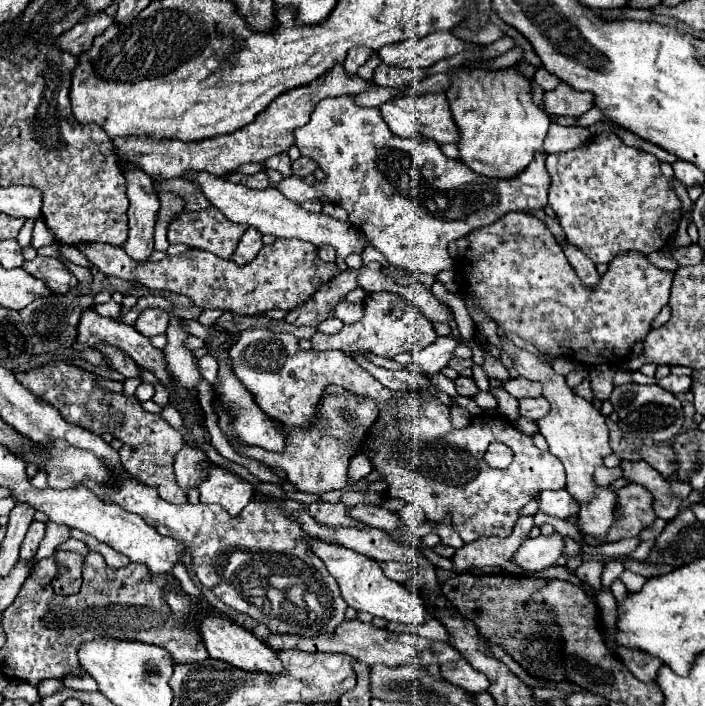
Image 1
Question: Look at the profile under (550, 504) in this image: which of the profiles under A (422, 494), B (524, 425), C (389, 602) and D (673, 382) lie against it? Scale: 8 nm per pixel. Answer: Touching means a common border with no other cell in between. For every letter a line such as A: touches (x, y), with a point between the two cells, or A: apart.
A: touches (552, 489)
B: apart
C: apart
D: apart

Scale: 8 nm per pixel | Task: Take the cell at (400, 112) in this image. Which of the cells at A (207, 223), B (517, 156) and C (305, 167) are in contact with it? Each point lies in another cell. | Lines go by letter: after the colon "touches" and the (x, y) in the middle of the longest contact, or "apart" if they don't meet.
A: apart
B: touches (452, 117)
C: apart

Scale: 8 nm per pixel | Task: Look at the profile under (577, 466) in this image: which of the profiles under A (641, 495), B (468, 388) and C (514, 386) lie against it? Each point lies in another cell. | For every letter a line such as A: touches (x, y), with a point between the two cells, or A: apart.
A: touches (617, 518)
B: apart
C: touches (534, 380)

